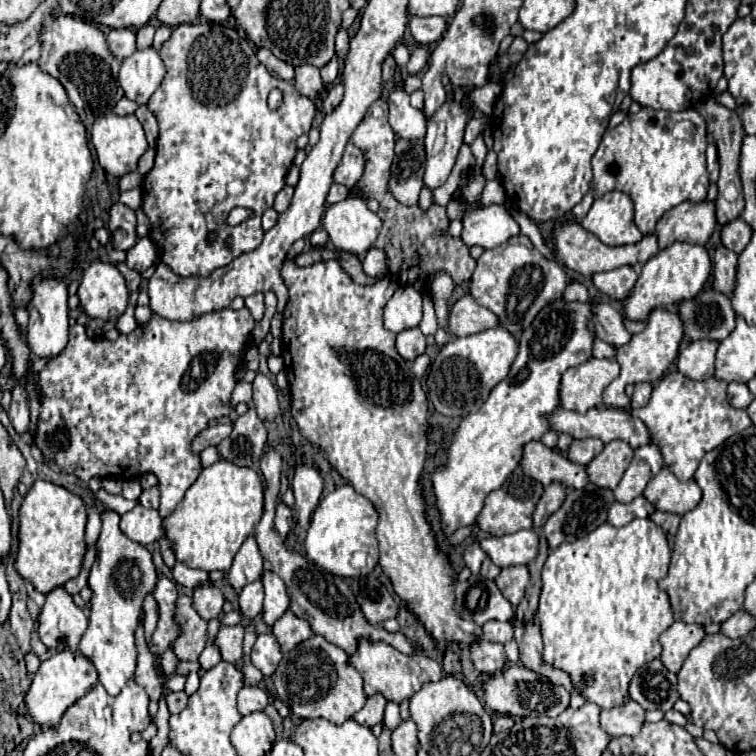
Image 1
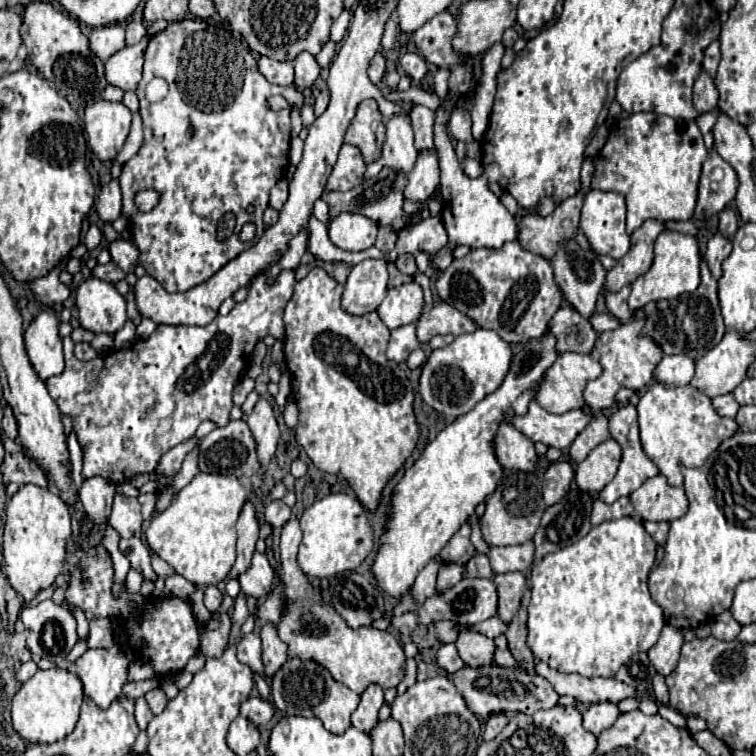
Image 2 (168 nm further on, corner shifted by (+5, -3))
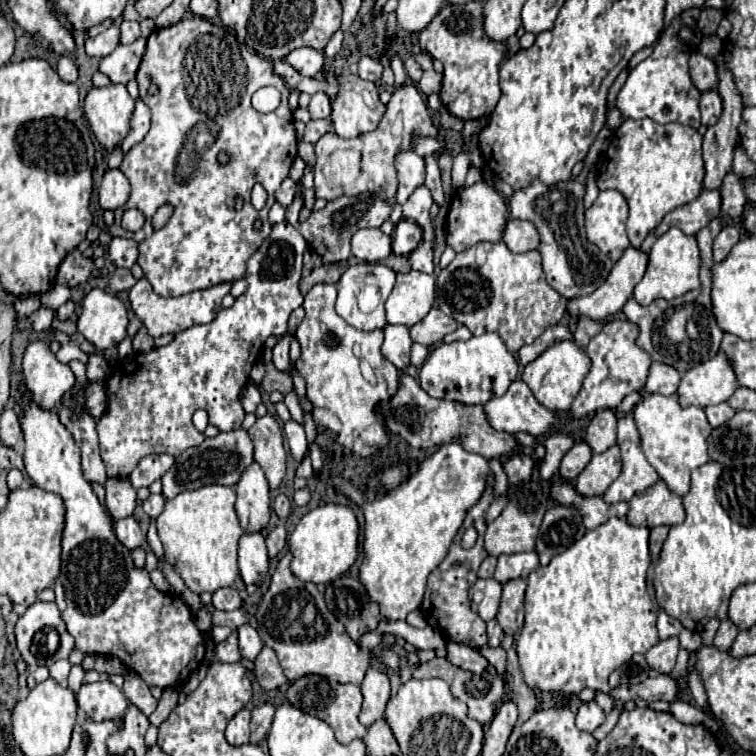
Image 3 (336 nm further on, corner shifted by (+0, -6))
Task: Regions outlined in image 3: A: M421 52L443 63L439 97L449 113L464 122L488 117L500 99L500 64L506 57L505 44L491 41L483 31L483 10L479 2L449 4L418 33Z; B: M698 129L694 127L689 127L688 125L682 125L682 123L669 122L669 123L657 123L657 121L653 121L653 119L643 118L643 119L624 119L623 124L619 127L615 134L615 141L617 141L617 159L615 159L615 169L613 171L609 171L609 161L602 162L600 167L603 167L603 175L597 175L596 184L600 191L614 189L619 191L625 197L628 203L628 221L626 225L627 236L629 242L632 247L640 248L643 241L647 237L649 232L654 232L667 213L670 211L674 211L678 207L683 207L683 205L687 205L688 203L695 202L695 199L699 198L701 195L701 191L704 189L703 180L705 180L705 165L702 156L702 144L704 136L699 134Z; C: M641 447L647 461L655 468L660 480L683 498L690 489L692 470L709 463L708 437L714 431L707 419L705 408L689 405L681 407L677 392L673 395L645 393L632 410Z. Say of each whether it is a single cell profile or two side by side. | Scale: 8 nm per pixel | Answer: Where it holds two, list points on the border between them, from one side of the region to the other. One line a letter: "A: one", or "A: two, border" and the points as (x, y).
A: one
B: one
C: one

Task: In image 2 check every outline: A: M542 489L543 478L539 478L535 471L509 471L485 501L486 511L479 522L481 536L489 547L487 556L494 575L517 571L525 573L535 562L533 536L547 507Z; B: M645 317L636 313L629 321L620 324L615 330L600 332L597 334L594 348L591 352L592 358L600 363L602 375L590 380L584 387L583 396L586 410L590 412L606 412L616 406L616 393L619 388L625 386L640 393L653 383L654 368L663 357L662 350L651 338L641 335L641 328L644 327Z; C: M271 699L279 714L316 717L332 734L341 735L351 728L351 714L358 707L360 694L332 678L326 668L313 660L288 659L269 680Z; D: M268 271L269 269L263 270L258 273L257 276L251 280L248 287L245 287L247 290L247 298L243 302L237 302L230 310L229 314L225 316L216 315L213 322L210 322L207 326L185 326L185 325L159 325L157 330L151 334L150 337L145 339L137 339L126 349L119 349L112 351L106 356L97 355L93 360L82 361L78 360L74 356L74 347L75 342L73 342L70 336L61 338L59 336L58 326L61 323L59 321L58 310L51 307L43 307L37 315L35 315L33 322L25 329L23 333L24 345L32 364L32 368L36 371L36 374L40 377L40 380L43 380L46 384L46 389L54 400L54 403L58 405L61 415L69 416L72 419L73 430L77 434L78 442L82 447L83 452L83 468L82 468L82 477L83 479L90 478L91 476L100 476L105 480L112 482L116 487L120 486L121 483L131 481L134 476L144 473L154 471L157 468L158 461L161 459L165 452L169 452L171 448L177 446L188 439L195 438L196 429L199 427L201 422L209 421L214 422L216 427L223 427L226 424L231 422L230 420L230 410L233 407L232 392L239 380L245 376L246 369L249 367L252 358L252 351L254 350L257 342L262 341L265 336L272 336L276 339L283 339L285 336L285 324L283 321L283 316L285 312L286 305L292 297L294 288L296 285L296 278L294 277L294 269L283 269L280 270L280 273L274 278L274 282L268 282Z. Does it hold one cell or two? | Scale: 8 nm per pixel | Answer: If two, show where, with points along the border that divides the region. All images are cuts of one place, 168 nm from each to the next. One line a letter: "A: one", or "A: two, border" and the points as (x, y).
A: two, border (532, 541), (527, 540), (522, 543), (492, 545), (489, 547)
B: one
C: one
D: two, border (62, 339), (63, 370), (57, 375), (50, 377), (45, 383)

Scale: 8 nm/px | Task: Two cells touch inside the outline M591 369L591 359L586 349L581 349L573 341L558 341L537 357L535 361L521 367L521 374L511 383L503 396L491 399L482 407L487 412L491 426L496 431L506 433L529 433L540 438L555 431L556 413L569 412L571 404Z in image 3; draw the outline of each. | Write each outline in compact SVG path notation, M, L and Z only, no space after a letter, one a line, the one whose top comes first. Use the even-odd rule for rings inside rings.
M558 341L537 357L535 361L521 367L520 379L531 389L535 399L550 409L554 414L569 412L571 404L583 384L587 373L591 369L591 359L586 349L581 349L573 341Z
M518 379L511 383L503 396L484 403L487 417L496 431L529 433L540 438L555 431L557 417L541 405L528 385Z

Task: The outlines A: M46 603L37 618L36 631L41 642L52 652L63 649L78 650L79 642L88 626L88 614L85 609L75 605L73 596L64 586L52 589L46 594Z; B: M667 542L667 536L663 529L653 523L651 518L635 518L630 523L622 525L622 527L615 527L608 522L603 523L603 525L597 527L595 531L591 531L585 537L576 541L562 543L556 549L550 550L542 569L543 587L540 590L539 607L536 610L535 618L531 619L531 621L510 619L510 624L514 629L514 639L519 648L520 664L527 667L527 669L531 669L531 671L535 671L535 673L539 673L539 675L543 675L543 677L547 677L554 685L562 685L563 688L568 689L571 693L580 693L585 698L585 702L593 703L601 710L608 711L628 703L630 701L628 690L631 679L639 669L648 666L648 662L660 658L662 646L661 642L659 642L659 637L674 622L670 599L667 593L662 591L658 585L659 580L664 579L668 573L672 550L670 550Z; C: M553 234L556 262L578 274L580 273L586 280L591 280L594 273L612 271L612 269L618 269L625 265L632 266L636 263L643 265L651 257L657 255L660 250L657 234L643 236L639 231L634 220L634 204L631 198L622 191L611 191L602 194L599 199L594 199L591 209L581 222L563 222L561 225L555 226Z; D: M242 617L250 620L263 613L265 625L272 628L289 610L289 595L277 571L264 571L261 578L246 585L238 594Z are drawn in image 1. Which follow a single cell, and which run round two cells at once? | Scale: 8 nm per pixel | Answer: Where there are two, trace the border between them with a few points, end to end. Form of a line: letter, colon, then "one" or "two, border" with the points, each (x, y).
A: one
B: two, border (535, 617), (542, 640), (541, 658), (545, 662), (563, 670), (568, 675), (575, 691)
C: two, border (580, 222), (584, 228), (592, 232), (604, 244), (627, 244), (636, 242), (644, 236)
D: two, border (260, 578), (264, 592), (262, 611)

